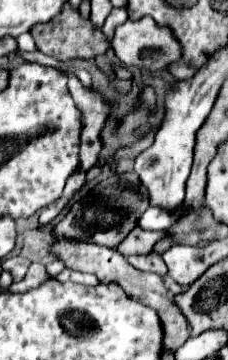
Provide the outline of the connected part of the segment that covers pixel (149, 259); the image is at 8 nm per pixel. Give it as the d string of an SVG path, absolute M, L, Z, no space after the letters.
M159 253L131 255L127 261L129 261L135 269L139 269L139 271L151 271L151 273L157 273L157 275L165 275L165 273L167 273L167 265L165 265L165 261L161 259Z

